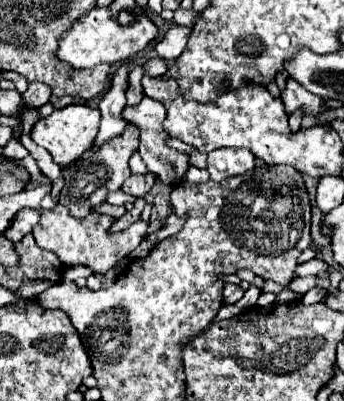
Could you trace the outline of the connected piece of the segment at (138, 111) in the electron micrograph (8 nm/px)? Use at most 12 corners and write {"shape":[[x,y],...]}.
{"shape":[[144,97],[122,115],[140,129],[144,165],[162,183],[184,179],[190,157],[168,147],[164,105]]}

